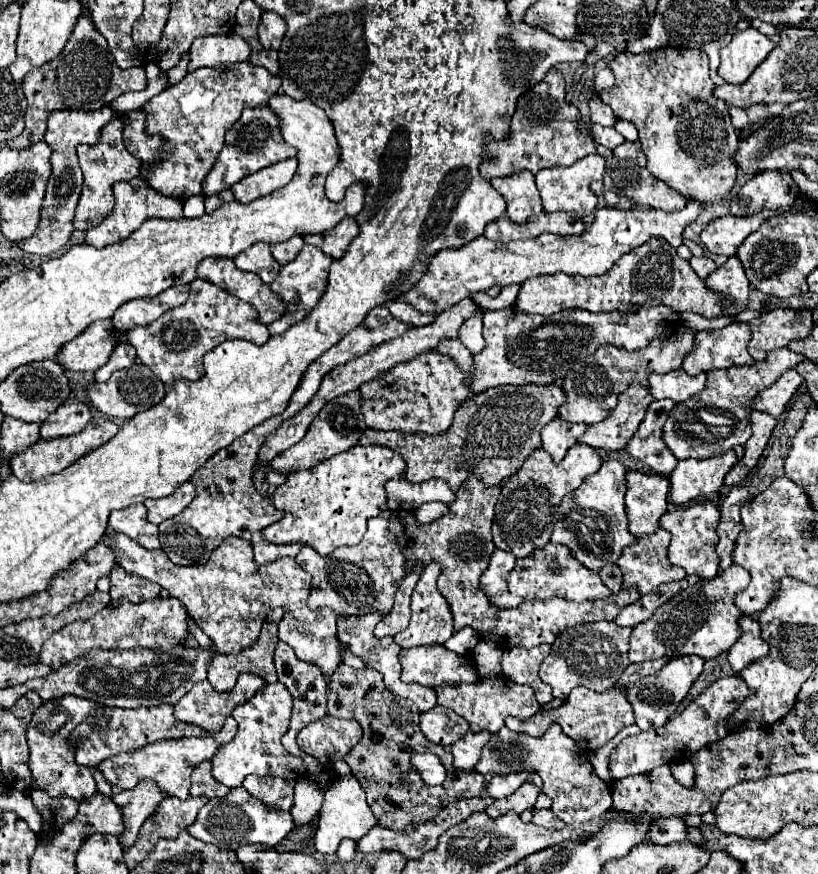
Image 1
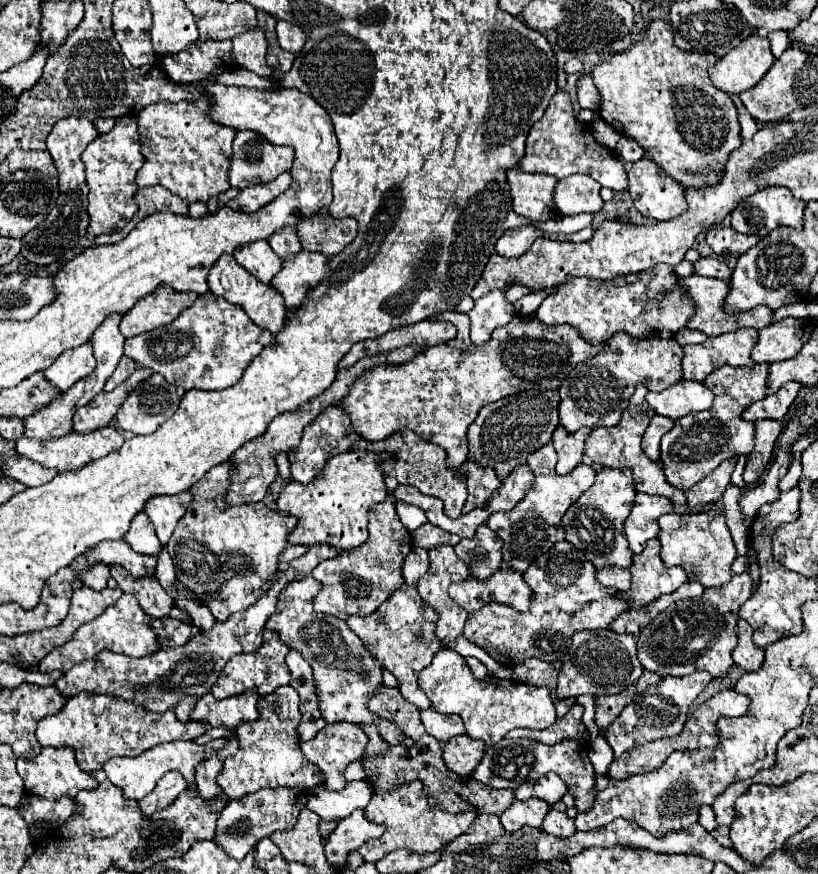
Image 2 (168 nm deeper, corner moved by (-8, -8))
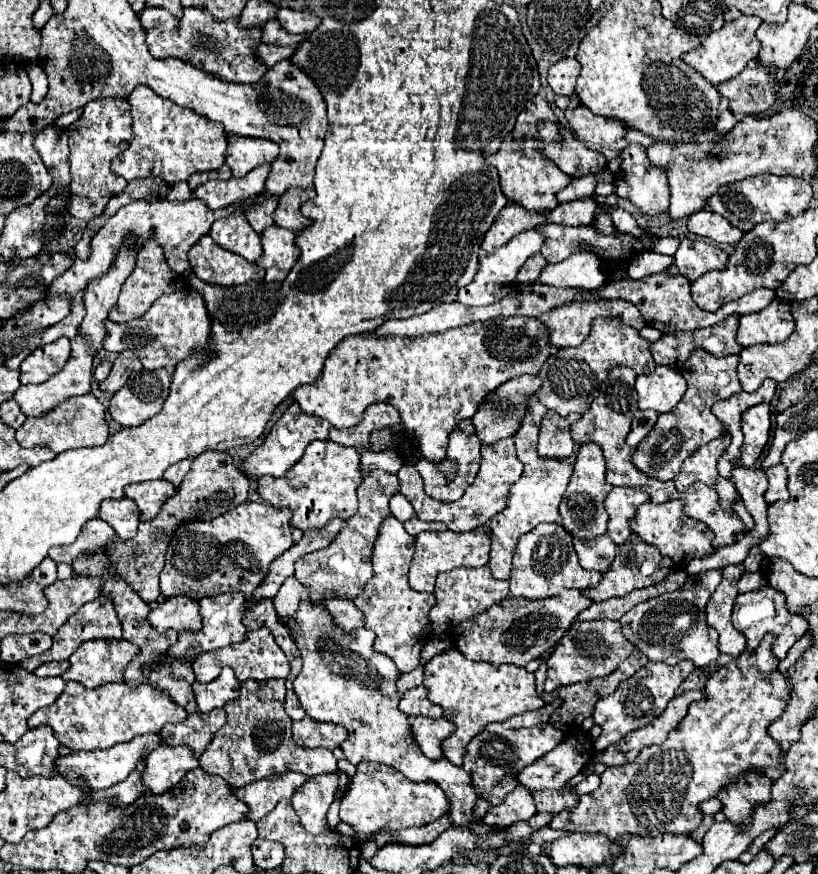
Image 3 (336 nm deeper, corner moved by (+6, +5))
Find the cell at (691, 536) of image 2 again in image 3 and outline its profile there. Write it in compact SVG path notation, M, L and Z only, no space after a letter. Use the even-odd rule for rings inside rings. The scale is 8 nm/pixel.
M670 500L664 504L646 502L638 508L636 518L632 520L630 526L644 542L656 546L660 554L670 556L676 566L685 568L694 558L704 558L714 552L714 544L712 544L714 534L702 522L696 522L694 518L686 516L682 510L684 510L682 500Z

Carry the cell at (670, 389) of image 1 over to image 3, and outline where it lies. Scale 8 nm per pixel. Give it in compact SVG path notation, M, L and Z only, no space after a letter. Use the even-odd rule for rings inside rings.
M656 366L652 374L636 378L638 408L656 410L658 414L670 412L682 400L688 384L672 366Z

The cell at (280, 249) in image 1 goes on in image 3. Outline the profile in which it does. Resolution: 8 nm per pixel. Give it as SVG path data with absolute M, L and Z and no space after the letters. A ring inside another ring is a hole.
M268 198L268 200L260 200L252 210L246 212L246 218L248 218L250 226L252 226L258 234L262 234L268 226L274 224L272 214L274 214L276 206L278 206L278 200Z

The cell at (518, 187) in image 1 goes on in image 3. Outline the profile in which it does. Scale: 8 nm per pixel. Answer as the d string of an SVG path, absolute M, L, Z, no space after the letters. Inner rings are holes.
M506 140L500 150L492 156L492 164L498 168L498 176L500 176L500 188L504 192L504 196L520 206L524 206L526 210L534 212L534 210L552 210L558 206L556 202L556 192L562 190L570 176L564 174L554 162L546 160L540 152L540 144L536 150L536 144L532 140L526 142L514 142L514 140Z

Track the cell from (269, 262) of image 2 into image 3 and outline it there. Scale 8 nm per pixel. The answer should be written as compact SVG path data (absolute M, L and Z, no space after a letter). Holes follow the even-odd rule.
M236 212L228 218L216 220L212 224L210 236L214 242L218 242L222 248L246 258L248 262L256 262L262 254L260 236L248 226L248 220L242 212Z

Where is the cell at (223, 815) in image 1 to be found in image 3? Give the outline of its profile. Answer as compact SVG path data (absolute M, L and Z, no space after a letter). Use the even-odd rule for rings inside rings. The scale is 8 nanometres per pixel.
M298 772L274 774L272 778L250 782L248 786L234 788L232 792L240 802L248 806L248 820L258 822L264 818L282 798L292 798L296 788L300 788L308 778Z

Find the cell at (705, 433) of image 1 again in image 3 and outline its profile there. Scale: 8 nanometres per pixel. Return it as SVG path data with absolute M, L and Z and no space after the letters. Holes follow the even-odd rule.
M694 350L690 358L682 366L682 376L688 382L688 390L676 410L668 414L660 414L656 426L650 434L638 444L632 462L638 470L648 474L650 478L658 480L672 480L676 478L684 460L694 454L700 446L708 444L710 440L726 436L724 424L712 414L712 404L718 400L726 400L736 392L742 392L742 386L736 376L736 366L740 362L738 354L728 354L724 358L716 358L704 350Z

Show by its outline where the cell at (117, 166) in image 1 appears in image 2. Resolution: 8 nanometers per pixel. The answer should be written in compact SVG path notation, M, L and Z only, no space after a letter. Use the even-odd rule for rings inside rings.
M130 115L118 117L116 125L110 133L98 135L82 153L82 161L86 167L86 183L88 183L88 213L90 213L90 235L104 235L122 229L138 211L134 201L134 193L138 185L134 183L136 171L142 167L140 153L140 137L136 129L136 119Z

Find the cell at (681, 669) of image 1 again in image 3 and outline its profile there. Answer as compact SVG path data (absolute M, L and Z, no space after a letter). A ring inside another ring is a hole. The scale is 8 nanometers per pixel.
M682 660L674 666L668 666L664 662L648 662L644 668L640 668L632 678L620 682L616 692L612 692L606 698L600 698L594 708L594 724L600 726L602 734L594 738L596 752L606 750L610 744L616 744L626 732L638 730L642 726L648 726L652 720L656 720L668 702L676 696L676 690L680 682L694 670L694 664L688 660Z

